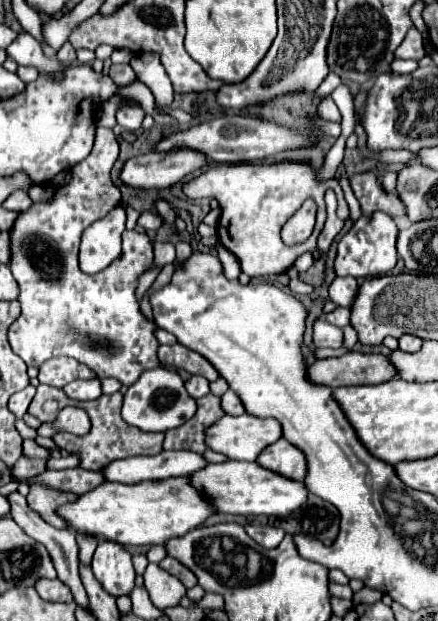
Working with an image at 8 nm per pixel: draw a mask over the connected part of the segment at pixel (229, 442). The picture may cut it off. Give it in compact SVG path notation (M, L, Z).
M226 414L206 430L206 444L230 460L254 462L278 438L282 438L282 426L274 418L256 418L252 414Z

